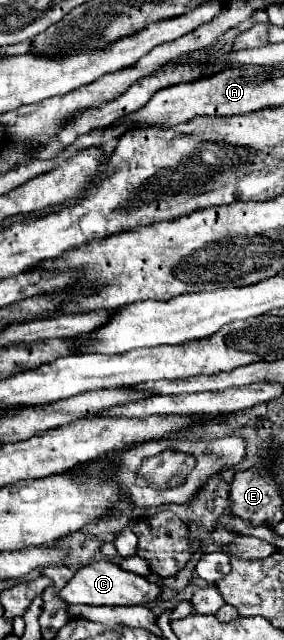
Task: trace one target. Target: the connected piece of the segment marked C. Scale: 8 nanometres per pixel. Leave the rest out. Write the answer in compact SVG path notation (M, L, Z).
M95 561L81 567L73 575L73 579L65 585L65 589L61 589L61 597L71 605L111 605L111 607L149 605L161 597L161 587L137 573L123 571L111 561Z

